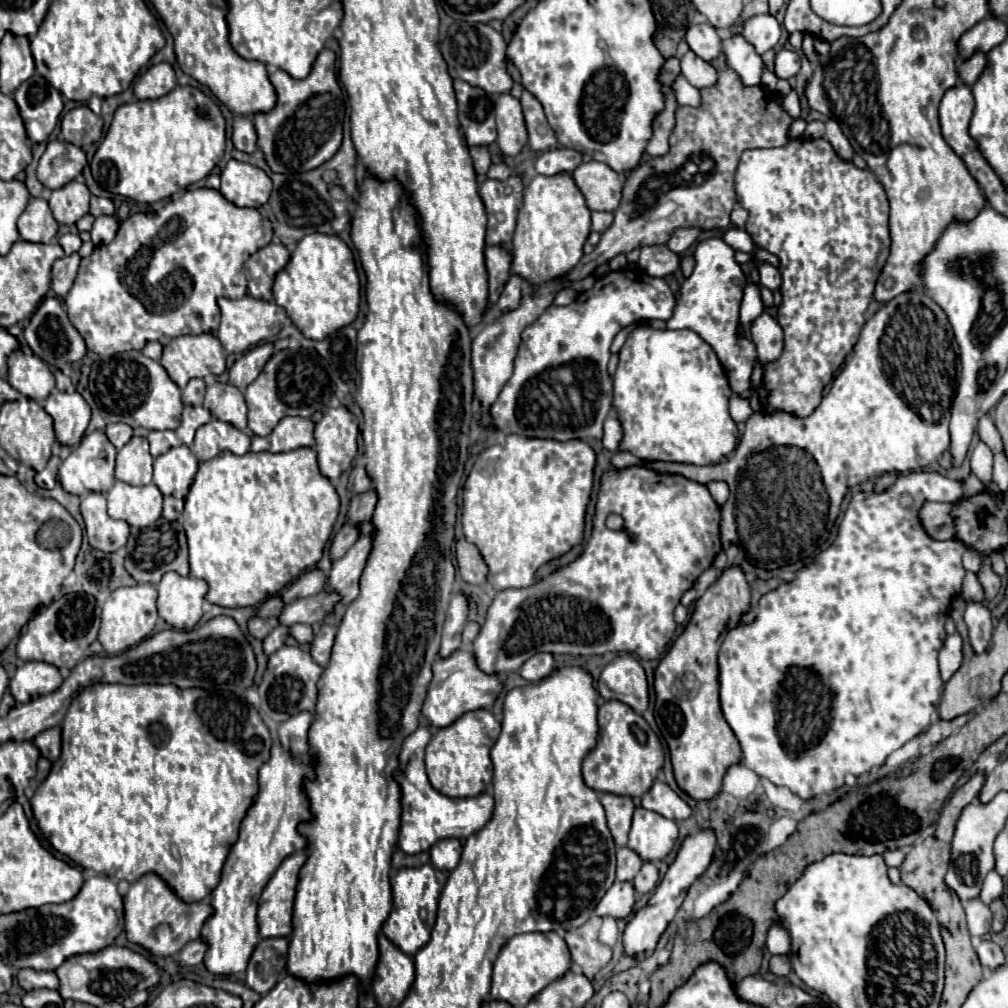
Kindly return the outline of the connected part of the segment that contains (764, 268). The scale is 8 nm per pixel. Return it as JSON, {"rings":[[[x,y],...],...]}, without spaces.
{"rings":[[[756,262],[758,264],[758,270],[760,270],[760,284],[770,288],[770,290],[778,290],[780,288],[780,272],[778,268],[770,266],[768,262]]]}

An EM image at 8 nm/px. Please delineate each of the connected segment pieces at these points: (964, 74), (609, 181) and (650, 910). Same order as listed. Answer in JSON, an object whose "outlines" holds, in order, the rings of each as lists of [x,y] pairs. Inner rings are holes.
{"outlines":[[[[982,52],[972,54],[966,62],[958,64],[958,80],[972,86],[978,80],[978,76],[982,74],[984,66],[986,66],[986,56]]],[[[590,160],[574,170],[574,180],[590,210],[614,212],[622,198],[622,178],[602,162]]],[[[700,830],[700,832],[688,834],[682,840],[682,846],[680,846],[674,862],[670,864],[666,876],[656,886],[656,890],[648,898],[646,906],[640,908],[640,910],[636,910],[636,914],[626,924],[626,930],[624,930],[624,952],[626,954],[630,954],[630,956],[650,954],[656,948],[658,938],[662,936],[662,932],[666,930],[668,922],[674,918],[676,910],[680,908],[680,904],[682,904],[682,900],[684,900],[690,884],[698,876],[702,876],[702,872],[708,868],[708,864],[712,860],[712,854],[714,854],[714,848],[716,848],[716,834],[714,834],[714,830]]]]}

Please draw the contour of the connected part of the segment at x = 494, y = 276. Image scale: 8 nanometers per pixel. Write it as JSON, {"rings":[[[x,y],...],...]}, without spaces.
{"rings":[[[488,246],[486,248],[486,268],[488,268],[488,282],[490,282],[490,306],[498,300],[504,284],[508,282],[510,270],[510,248],[506,246]]]}

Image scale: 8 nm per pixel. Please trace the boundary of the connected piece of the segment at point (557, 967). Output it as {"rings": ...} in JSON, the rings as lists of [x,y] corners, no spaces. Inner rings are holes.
{"rings":[[[530,932],[518,934],[506,942],[500,950],[494,970],[492,970],[492,990],[494,1000],[510,1002],[512,1006],[524,1006],[534,998],[544,986],[564,976],[570,970],[570,950],[568,944],[556,932]]]}

